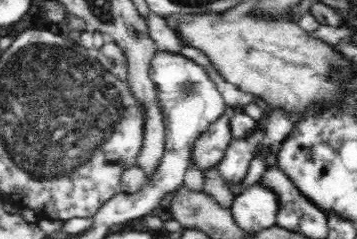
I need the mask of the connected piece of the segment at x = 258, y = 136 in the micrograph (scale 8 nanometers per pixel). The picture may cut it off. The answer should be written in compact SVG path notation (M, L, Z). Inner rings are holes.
M261 123L258 128L260 129L255 134L244 139L233 139L229 143L224 157L217 166L225 182L231 183L231 185L240 185L244 181L250 162L254 159L255 149L253 148L263 137Z

